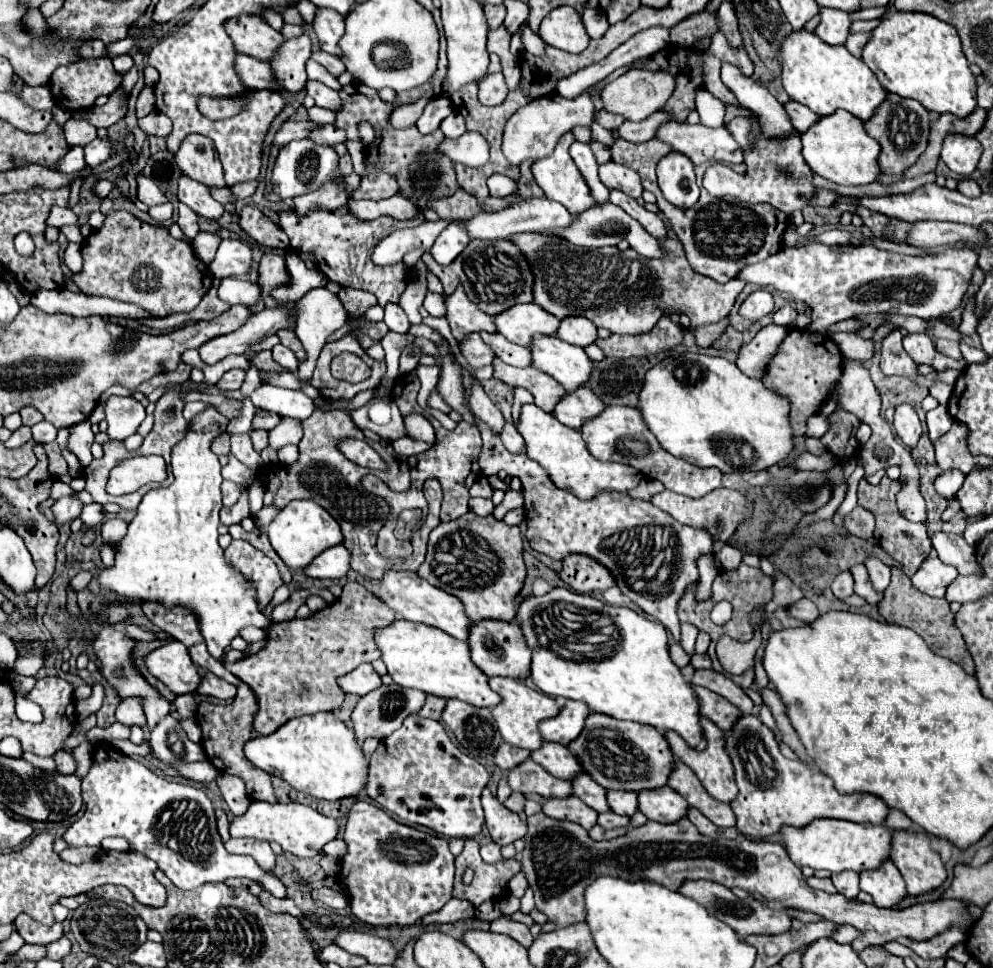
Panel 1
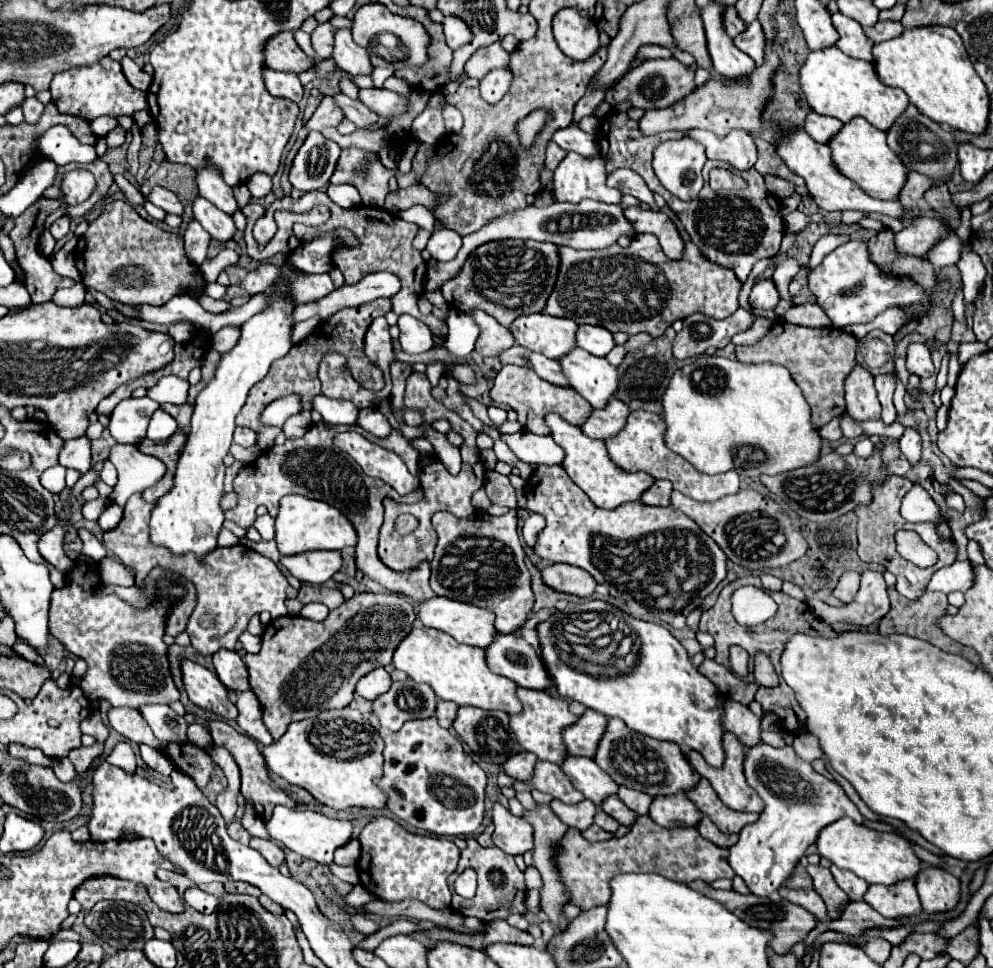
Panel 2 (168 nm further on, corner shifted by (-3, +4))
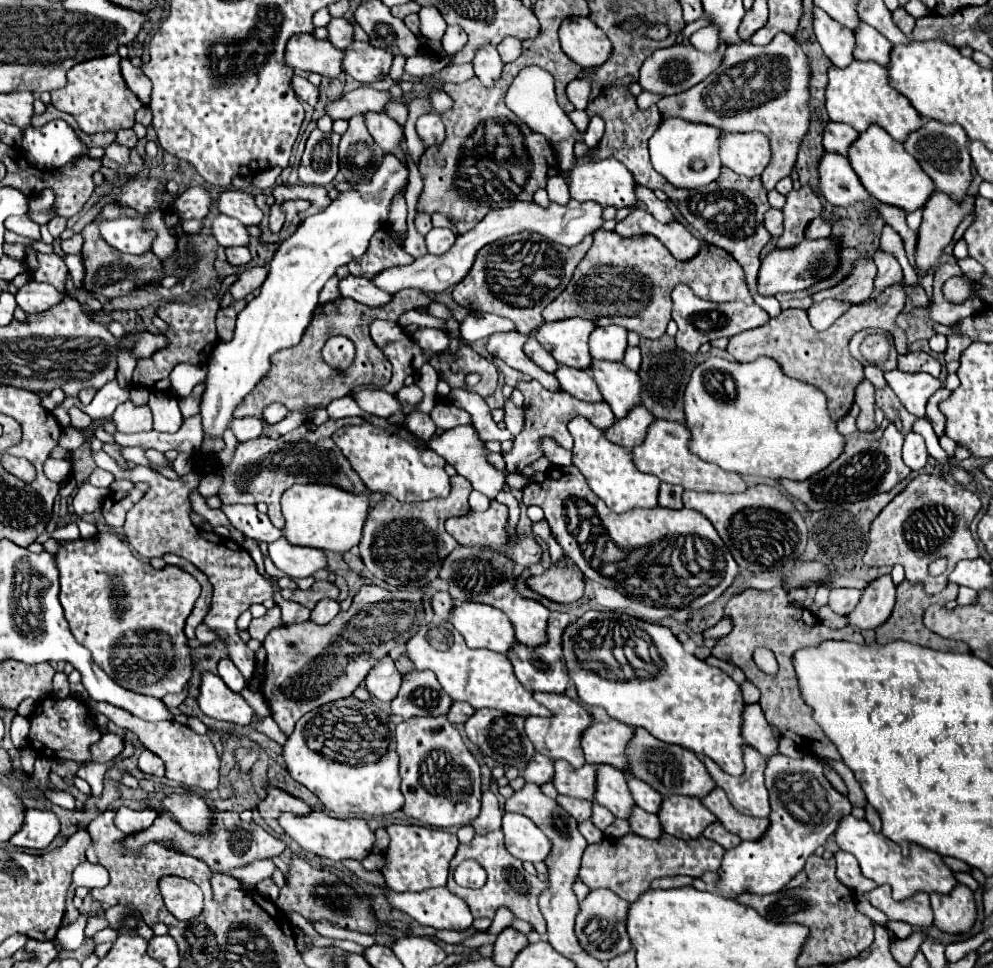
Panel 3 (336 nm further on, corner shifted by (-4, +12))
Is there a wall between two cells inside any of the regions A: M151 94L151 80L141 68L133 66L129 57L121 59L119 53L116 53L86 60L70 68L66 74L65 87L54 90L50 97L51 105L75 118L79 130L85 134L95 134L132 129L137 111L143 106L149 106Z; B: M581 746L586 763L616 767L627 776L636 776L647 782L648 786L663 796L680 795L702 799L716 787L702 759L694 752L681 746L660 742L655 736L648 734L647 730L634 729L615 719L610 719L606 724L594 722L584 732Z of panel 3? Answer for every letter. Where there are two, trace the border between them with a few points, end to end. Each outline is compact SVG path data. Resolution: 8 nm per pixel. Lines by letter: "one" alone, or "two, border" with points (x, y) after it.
A: two, border (122, 59), (119, 62), (119, 66), (124, 84), (143, 105)
B: two, border (635, 729), (625, 751), (629, 763), (629, 774)

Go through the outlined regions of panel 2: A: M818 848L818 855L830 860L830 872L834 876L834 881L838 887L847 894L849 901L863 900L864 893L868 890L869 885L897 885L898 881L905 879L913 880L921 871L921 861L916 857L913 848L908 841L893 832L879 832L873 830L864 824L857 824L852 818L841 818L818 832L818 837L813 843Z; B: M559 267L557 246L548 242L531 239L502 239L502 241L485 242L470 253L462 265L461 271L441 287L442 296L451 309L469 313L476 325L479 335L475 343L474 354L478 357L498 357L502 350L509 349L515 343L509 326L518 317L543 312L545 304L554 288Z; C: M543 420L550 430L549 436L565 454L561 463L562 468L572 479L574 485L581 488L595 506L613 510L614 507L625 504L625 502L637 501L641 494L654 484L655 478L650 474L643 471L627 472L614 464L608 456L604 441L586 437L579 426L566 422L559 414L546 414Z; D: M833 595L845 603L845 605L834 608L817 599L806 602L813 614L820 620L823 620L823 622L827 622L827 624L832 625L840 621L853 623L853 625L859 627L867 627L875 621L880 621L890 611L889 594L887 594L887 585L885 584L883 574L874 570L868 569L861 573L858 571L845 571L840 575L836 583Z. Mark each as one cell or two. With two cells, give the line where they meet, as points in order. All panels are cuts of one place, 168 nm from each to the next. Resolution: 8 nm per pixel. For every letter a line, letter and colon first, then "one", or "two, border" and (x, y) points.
A: two, border (832, 865), (853, 871), (869, 884)
B: two, border (468, 312), (473, 308), (483, 309), (508, 328)
C: one
D: two, border (861, 573), (858, 588), (853, 599), (845, 604)

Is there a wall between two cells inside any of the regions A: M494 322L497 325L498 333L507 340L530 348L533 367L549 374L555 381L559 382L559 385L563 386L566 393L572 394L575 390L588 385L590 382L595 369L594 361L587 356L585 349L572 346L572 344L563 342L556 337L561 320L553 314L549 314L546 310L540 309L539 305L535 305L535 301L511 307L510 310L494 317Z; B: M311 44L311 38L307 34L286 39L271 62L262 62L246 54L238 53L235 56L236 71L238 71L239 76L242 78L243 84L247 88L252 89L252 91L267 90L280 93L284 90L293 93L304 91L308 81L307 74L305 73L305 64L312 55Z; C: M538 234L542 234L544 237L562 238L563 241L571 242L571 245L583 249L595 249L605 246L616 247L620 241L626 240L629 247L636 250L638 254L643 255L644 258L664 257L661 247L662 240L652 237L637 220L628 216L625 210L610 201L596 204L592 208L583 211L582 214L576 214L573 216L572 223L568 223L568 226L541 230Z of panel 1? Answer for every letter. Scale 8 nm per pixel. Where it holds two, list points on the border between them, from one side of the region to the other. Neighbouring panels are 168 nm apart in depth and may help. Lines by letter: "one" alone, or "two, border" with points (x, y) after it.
A: two, border (555, 337), (538, 336), (530, 347)
B: two, border (270, 62), (276, 81), (284, 89)
C: one

